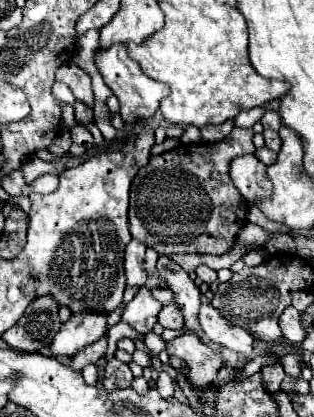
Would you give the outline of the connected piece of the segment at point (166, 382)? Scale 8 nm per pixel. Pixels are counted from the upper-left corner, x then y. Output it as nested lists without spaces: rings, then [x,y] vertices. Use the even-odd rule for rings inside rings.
[[[165,371],[159,374],[158,380],[156,381],[157,390],[160,395],[164,398],[169,398],[174,395],[175,392],[175,381]]]

